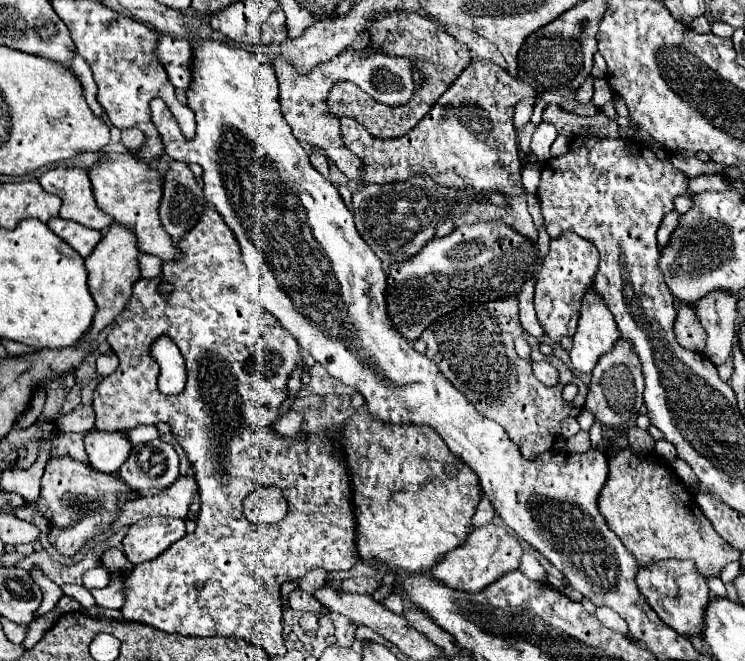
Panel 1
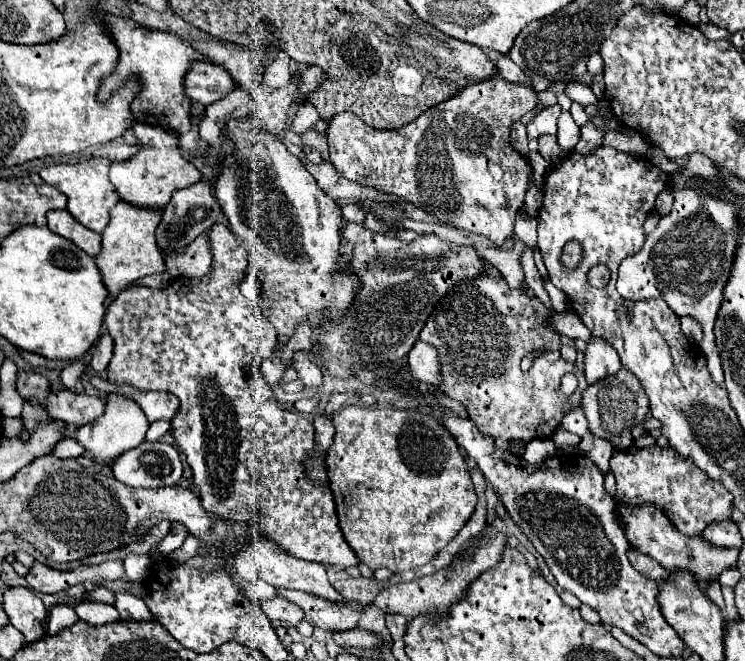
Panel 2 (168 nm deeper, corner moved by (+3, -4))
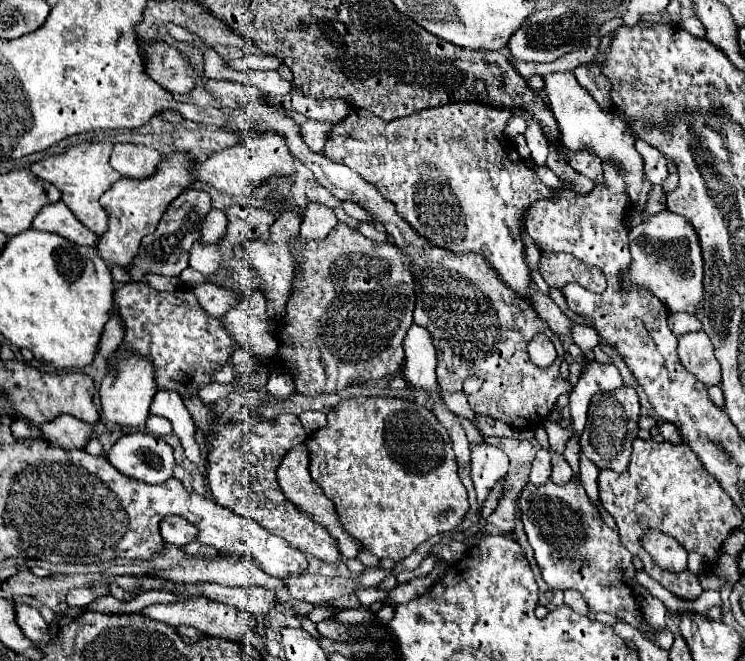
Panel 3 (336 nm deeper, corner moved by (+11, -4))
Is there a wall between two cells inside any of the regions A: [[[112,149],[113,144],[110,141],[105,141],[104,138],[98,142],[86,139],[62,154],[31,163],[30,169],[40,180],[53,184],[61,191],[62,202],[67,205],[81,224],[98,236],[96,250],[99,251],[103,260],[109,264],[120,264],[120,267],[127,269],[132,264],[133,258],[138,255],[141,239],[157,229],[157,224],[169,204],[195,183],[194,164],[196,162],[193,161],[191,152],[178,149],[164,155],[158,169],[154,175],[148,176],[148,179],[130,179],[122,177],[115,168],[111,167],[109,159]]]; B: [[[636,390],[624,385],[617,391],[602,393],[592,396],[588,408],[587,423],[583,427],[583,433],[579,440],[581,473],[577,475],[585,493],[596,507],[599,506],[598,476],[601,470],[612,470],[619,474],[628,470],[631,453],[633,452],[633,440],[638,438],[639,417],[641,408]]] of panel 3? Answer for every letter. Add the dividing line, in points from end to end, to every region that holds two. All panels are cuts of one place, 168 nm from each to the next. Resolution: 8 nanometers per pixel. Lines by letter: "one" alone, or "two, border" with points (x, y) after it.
A: two, border (121, 177), (99, 197), (100, 206), (107, 216), (107, 229), (98, 237)
B: two, border (580, 453), (590, 461), (599, 471)

